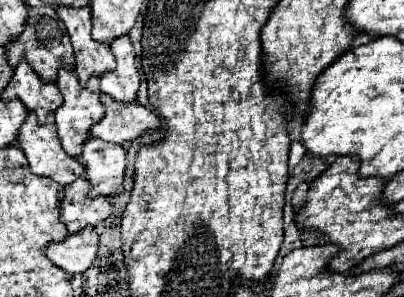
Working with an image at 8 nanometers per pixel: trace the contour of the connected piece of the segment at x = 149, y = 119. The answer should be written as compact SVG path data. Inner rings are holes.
M104 93L100 95L100 101L106 107L106 115L102 121L90 127L92 137L100 137L102 141L110 143L124 143L160 125L158 117L148 107L138 103L112 101L112 97Z

